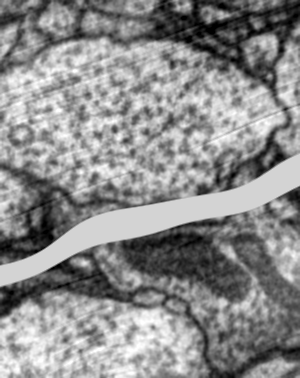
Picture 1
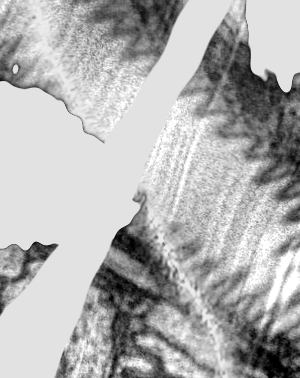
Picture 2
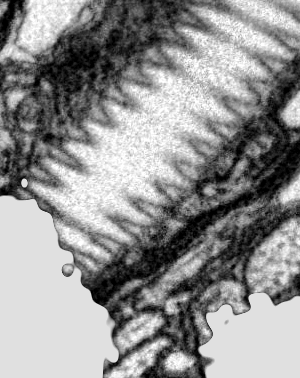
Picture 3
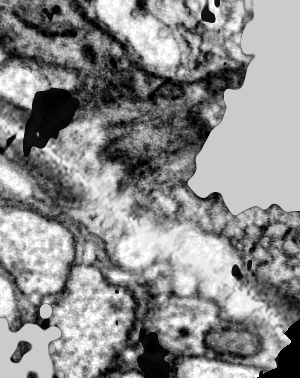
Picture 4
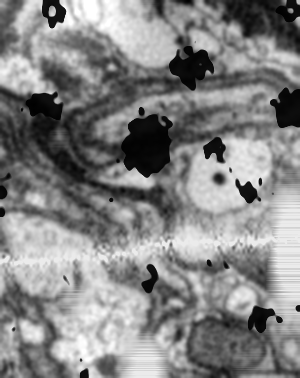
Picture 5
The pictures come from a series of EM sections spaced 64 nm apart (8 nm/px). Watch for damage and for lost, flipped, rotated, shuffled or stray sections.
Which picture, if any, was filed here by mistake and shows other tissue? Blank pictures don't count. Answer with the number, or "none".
1

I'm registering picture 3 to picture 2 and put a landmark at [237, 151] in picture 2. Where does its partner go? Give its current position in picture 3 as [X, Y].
[85, 130]

